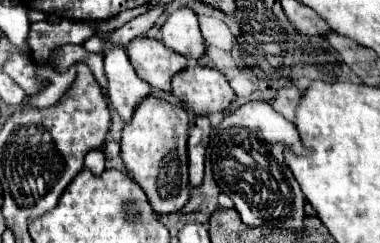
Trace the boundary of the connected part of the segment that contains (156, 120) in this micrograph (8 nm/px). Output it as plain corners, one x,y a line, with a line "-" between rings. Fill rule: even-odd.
148,96
136,108
134,118
126,124
122,132
120,156
128,168
128,174
142,186
158,216
180,212
190,200
188,150
186,150
188,126
190,116
182,106
174,106
168,104
166,100

